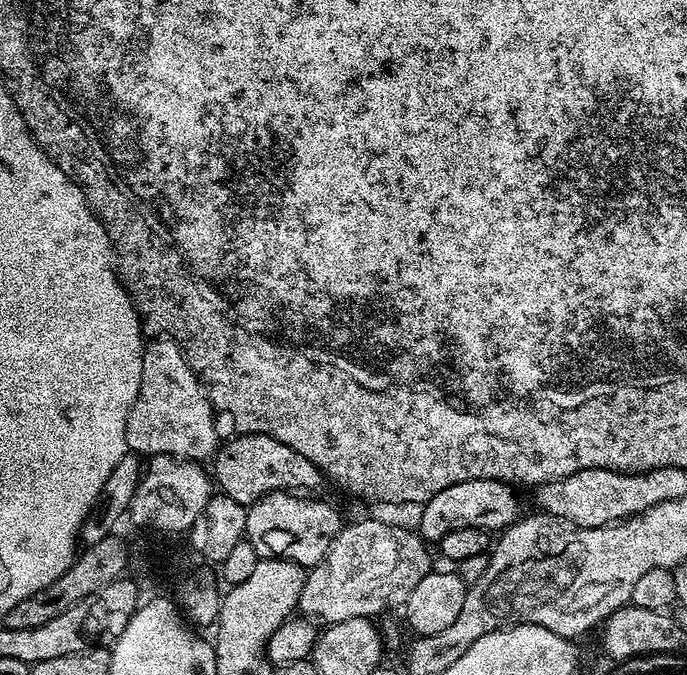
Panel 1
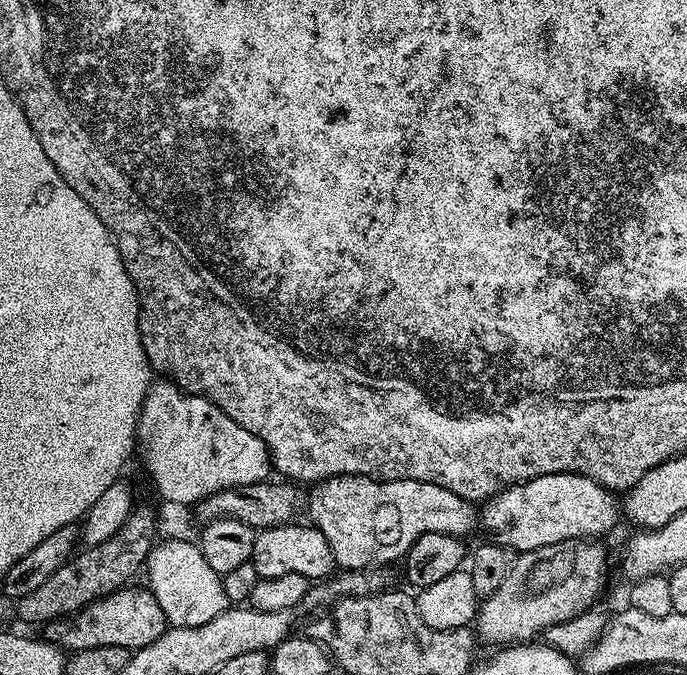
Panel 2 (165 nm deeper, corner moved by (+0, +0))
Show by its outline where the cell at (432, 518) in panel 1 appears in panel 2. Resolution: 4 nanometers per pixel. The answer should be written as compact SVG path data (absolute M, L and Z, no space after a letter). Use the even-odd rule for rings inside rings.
M559 472L558 474L546 474L538 478L528 479L521 484L514 484L505 488L503 492L497 492L483 505L478 520L489 532L495 543L504 548L511 548L513 553L538 550L542 546L554 546L558 542L567 540L588 540L604 536L619 520L622 520L622 508L611 491L604 485L591 480L588 476L580 476L576 472Z

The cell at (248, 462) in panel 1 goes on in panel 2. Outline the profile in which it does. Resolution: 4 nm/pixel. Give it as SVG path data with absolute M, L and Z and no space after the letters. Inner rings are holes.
M331 476L329 480L319 481L315 485L316 488L312 493L306 496L306 516L315 527L326 538L326 542L330 542L332 553L336 559L337 565L344 570L364 570L360 568L372 568L375 564L388 564L391 560L399 561L408 555L410 546L414 546L414 542L422 534L450 534L451 536L467 537L467 532L472 532L478 528L478 508L473 501L463 500L458 494L454 494L450 490L446 490L442 486L434 486L430 482L418 482L417 480L377 480L370 476Z

